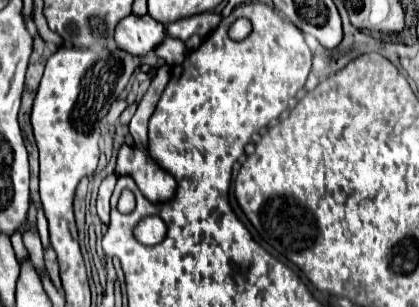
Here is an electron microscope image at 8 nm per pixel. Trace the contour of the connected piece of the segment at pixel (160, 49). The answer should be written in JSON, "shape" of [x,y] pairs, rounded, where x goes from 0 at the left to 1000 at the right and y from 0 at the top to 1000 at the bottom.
{"shape":[[[391,124],[372,156],[368,169],[377,169],[382,189],[391,189],[401,208],[430,208],[444,182],[444,150],[434,130],[415,130],[415,124]]]}

